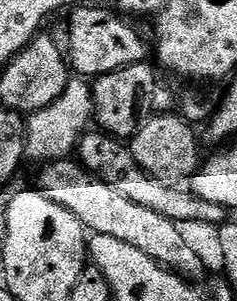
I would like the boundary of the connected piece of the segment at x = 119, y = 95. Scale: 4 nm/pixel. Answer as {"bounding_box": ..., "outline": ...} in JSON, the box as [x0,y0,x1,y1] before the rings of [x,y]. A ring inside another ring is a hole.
{"bounding_box":[92,63,173,139],"outline":[[[146,63],[129,65],[118,73],[109,73],[93,82],[92,117],[95,122],[102,124],[99,126],[110,136],[119,139],[133,137],[147,114],[165,110],[162,108],[173,99],[173,91],[164,82],[158,81],[157,75],[148,66]]]}

